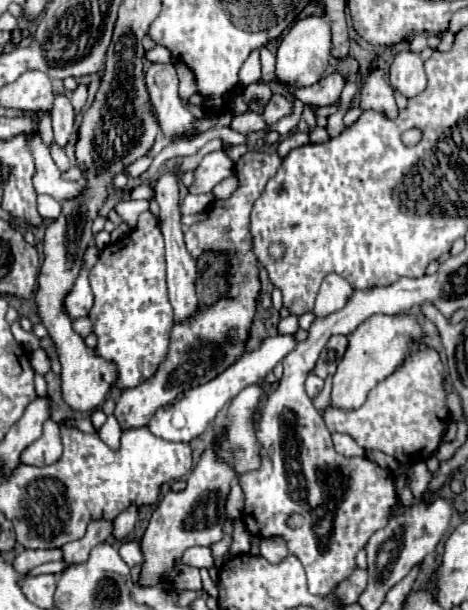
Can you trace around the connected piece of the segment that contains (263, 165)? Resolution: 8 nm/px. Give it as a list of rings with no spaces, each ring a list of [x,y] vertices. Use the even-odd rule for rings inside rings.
[[[252,151],[242,155],[234,165],[234,175],[238,177],[238,189],[228,199],[214,199],[208,207],[206,219],[190,225],[184,235],[186,249],[192,259],[198,259],[204,251],[218,251],[230,265],[228,269],[228,291],[222,299],[212,303],[206,309],[198,309],[186,321],[174,323],[170,331],[168,355],[160,363],[152,379],[146,379],[138,387],[122,391],[116,401],[116,419],[122,429],[136,429],[148,425],[152,415],[164,403],[176,399],[182,391],[208,383],[232,363],[236,363],[246,347],[250,325],[258,307],[260,295],[260,277],[258,277],[258,259],[252,253],[252,235],[250,235],[250,211],[254,201],[262,195],[270,177],[276,175],[282,159],[276,151]]]

